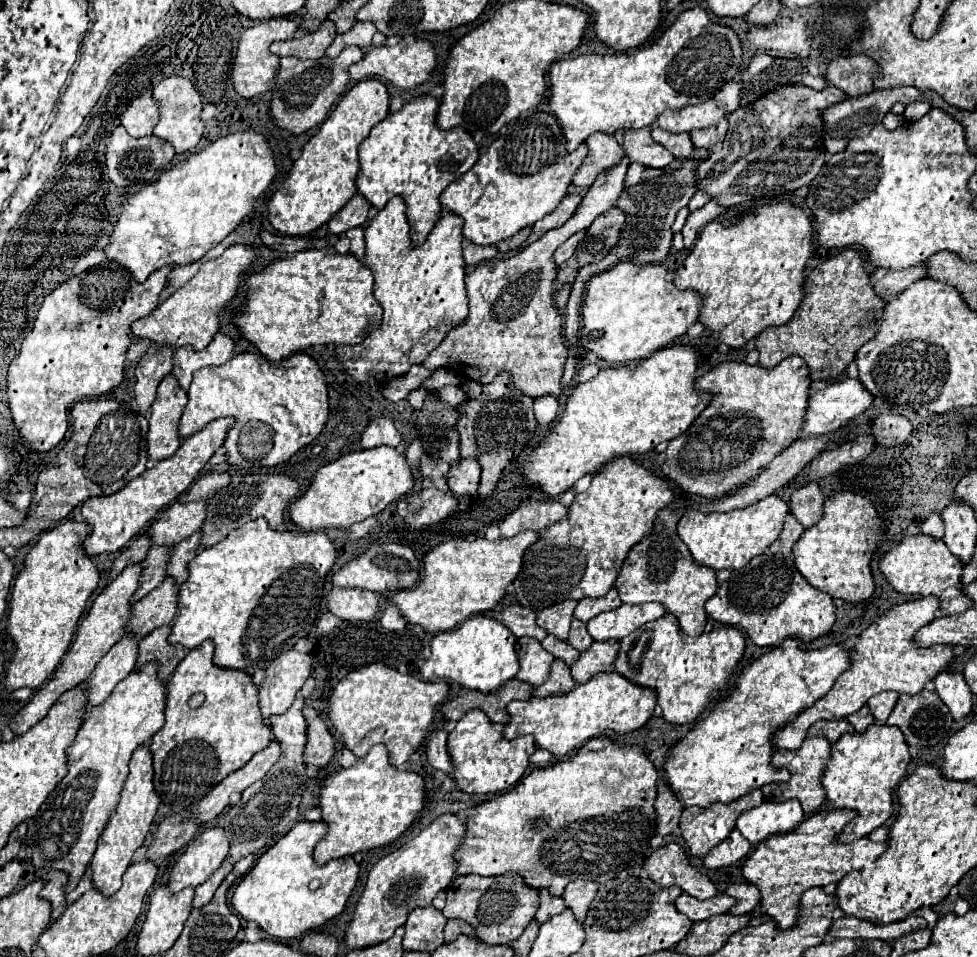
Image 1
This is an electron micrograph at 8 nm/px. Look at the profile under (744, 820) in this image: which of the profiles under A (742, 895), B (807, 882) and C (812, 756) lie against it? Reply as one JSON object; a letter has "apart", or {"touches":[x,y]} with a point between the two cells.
{"A":"apart","B":{"touches":[782,833]},"C":{"touches":[790,799]}}

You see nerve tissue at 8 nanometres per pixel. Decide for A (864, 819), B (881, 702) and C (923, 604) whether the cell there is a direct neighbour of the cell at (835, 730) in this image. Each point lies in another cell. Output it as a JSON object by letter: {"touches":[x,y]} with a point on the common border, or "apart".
{"A":{"touches":[842,735]},"B":"apart","C":{"touches":[822,720]}}

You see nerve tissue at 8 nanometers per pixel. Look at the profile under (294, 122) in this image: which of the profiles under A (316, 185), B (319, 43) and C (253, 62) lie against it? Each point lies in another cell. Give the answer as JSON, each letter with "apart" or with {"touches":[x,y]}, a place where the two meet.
{"A":{"touches":[333,107]},"B":{"touches":[302,58]},"C":{"touches":[277,73]}}

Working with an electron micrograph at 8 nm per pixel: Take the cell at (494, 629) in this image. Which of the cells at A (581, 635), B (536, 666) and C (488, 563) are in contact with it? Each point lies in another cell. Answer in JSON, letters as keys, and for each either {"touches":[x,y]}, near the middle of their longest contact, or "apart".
{"A":"apart","B":{"touches":[518,658]},"C":{"touches":[458,624]}}

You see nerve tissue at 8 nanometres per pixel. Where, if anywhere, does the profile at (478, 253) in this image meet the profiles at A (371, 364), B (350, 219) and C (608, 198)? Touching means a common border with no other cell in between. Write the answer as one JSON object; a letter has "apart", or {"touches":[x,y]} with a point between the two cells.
{"A":{"touches":[462,252]},"B":"apart","C":{"touches":[484,261]}}

